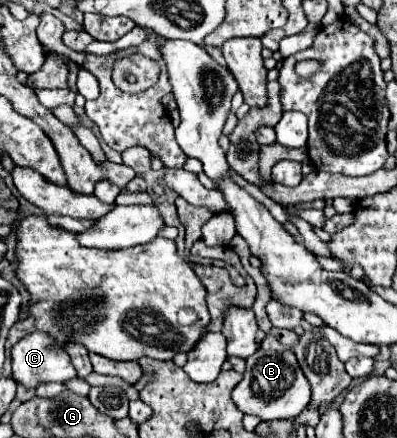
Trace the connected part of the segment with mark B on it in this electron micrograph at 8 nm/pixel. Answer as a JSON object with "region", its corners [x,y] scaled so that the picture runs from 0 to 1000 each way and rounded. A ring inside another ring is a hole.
{"region":[[[647,797],[622,820],[622,842],[612,870],[587,888],[587,916],[612,943],[632,943],[657,952],[662,961],[693,957],[743,957],[783,911],[783,879],[733,797],[718,801],[668,801]]]}

